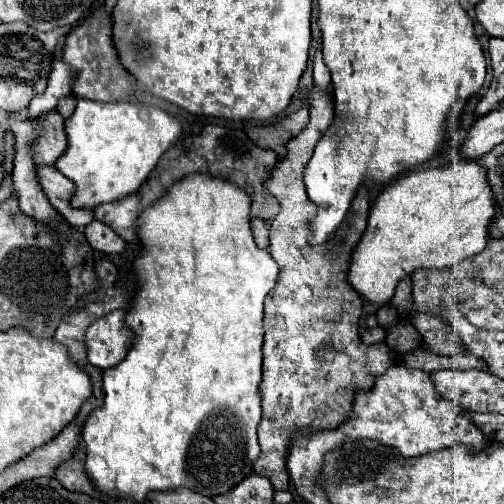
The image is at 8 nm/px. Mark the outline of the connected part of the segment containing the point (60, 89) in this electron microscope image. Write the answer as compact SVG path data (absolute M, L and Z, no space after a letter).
M57 60L57 62L53 64L51 76L49 76L49 84L47 84L47 88L45 88L47 98L53 98L53 102L59 102L59 100L65 98L67 94L71 94L71 78L73 78L71 68L69 68L65 62Z

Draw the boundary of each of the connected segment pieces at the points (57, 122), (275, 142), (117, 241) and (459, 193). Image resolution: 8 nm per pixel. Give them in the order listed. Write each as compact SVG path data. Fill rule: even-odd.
M47 112L39 118L39 140L35 142L33 160L37 166L53 166L55 160L67 150L67 136L63 130L63 116Z
M297 110L273 124L263 124L263 126L251 126L249 128L249 138L259 144L261 148L273 150L279 158L285 156L285 144L299 134L309 122L309 110Z
M93 220L89 226L85 226L83 230L87 242L91 244L91 248L105 252L105 254L113 254L113 252L121 252L125 248L125 242L121 236L117 236L107 224Z
M473 162L446 164L428 167L425 170L415 170L407 176L401 176L393 184L381 190L377 200L369 210L367 230L355 252L351 254L351 272L347 274L347 282L357 288L361 296L369 302L385 304L391 300L397 282L413 274L419 268L453 268L469 256L479 254L487 244L487 226L495 216L491 188L487 184L487 172Z

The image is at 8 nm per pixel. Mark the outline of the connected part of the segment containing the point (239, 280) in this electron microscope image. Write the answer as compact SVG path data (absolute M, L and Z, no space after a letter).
M185 176L183 180L169 186L169 190L151 206L147 206L137 218L137 236L141 242L141 252L133 262L133 272L137 276L137 294L127 308L125 326L135 334L133 344L127 356L119 362L119 366L103 370L103 390L105 404L91 412L85 422L81 440L87 450L85 470L95 482L95 486L109 494L111 498L133 498L137 502L145 502L149 490L175 490L179 486L187 486L203 496L217 496L229 492L243 478L253 472L253 462L259 458L257 444L257 426L261 420L261 346L263 346L263 300L277 284L279 264L267 250L257 248L251 234L251 198L237 184L231 184L219 176Z

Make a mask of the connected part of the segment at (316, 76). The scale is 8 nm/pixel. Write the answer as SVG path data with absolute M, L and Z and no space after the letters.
M317 46L315 48L315 58L313 58L313 80L315 84L323 90L327 90L331 86L331 74L329 74L329 68L325 66L323 58L321 58L321 48Z

